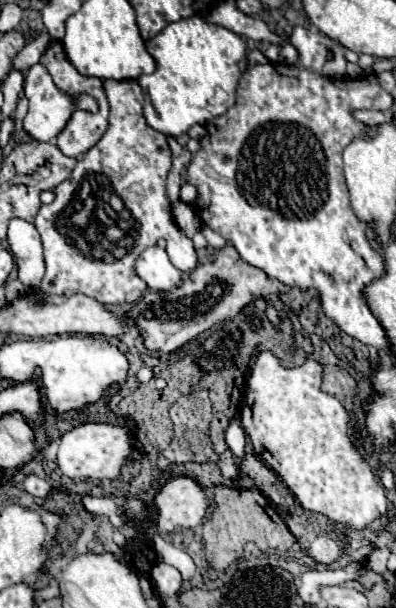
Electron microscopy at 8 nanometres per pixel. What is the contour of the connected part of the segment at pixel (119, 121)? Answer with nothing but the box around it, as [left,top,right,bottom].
[34,79,198,305]

